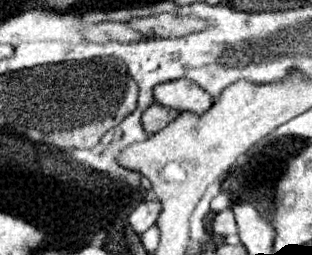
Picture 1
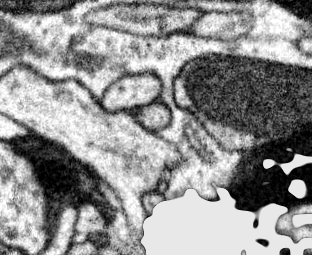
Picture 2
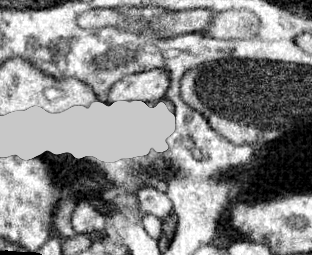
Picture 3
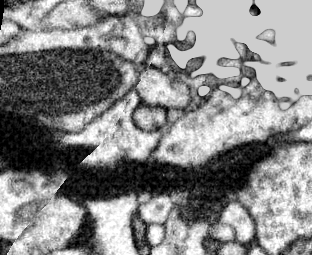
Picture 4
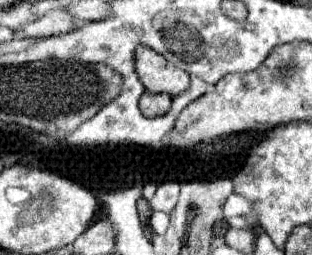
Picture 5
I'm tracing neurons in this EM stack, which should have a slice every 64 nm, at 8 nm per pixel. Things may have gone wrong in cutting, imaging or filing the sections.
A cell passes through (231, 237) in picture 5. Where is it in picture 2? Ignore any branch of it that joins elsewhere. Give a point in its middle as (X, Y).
(79, 251)

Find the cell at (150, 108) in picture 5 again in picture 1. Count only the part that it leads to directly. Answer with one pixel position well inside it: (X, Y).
(156, 118)

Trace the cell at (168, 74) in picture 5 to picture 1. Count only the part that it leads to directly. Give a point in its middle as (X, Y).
(178, 94)

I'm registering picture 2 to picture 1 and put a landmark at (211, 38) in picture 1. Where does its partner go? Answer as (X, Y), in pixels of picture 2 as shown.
(100, 36)

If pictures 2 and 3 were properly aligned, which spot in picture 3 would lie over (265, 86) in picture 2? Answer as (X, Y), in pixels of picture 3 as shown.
(266, 84)

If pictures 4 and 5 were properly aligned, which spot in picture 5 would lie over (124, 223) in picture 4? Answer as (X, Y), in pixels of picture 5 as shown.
(130, 214)

